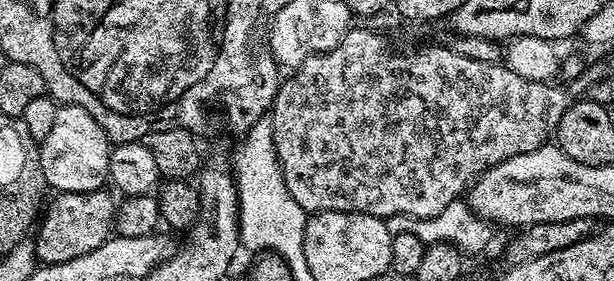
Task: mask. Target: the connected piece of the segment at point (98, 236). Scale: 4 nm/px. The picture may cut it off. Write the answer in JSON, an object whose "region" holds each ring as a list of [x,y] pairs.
{"region":[[[108,190],[62,192],[55,198],[57,200],[52,205],[47,205],[38,224],[40,237],[35,237],[34,240],[36,258],[41,265],[61,264],[70,262],[72,258],[82,258],[82,254],[98,250],[98,246],[102,246],[113,235],[118,200],[116,196],[112,197]]]}

